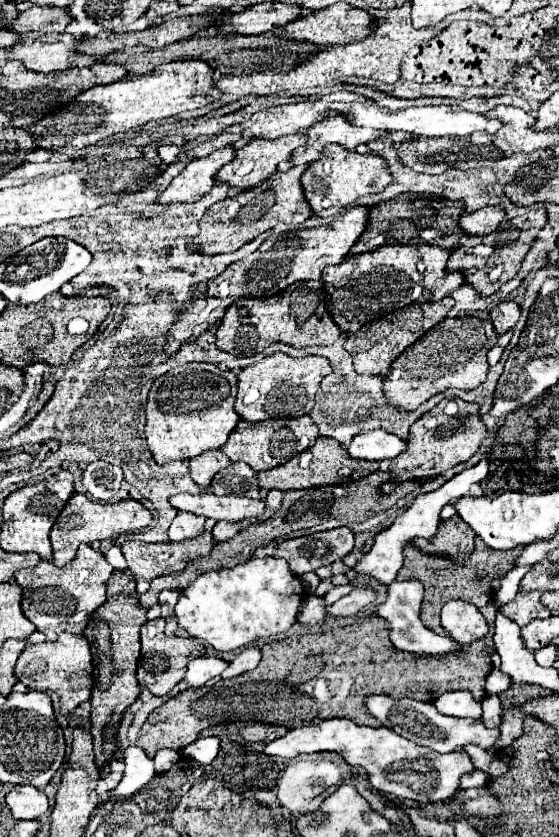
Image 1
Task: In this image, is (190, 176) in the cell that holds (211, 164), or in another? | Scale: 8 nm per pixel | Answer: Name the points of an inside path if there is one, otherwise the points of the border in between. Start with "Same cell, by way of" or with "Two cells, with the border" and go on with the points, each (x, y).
Same cell, by way of (191, 173)

